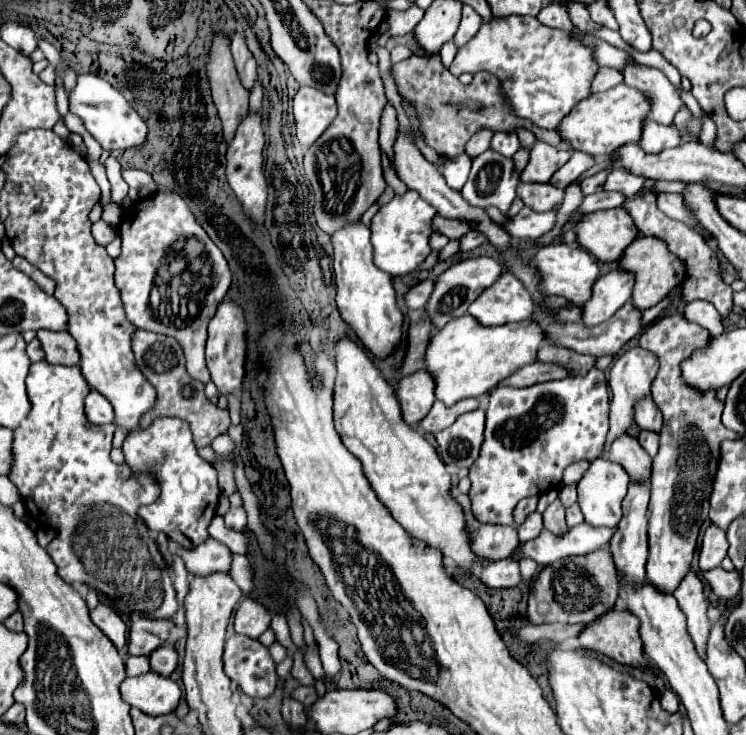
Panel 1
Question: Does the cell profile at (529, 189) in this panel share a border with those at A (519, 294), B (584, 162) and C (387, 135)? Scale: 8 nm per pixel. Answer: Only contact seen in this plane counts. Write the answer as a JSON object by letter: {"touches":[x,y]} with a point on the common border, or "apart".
{"A":"apart","B":{"touches":[556,186]},"C":"apart"}

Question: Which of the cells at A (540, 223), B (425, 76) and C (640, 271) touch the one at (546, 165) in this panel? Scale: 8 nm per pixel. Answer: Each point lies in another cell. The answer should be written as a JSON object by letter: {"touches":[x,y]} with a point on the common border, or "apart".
{"A":"apart","B":{"touches":[549,144]},"C":"apart"}

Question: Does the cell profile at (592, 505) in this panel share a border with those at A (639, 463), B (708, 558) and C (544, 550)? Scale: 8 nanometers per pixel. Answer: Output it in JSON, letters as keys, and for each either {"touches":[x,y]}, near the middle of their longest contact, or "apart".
{"A":{"touches":[618,464]},"B":"apart","C":{"touches":[598,526]}}

